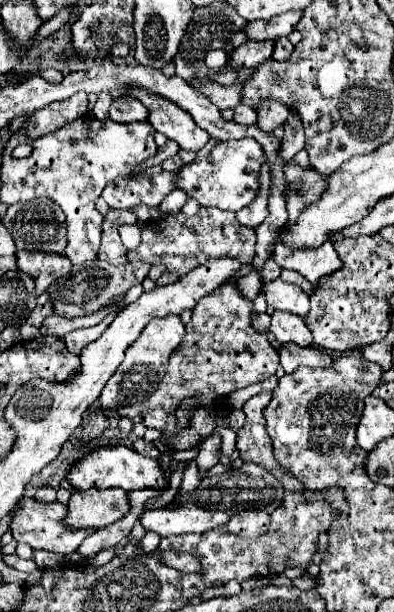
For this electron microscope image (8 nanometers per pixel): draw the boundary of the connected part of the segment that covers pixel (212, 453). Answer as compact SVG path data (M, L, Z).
M211 435L199 445L199 455L195 459L199 465L199 471L205 475L213 465L219 463L219 457L221 457L221 439Z

